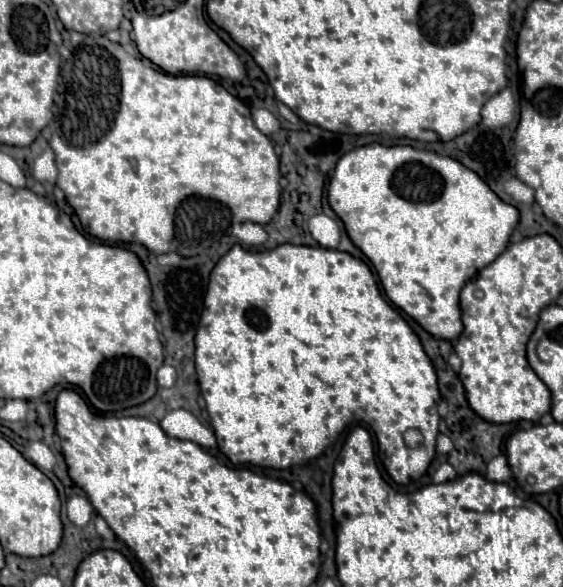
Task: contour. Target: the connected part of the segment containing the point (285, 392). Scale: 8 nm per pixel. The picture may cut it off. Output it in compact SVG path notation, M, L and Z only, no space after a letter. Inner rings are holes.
M283 243L271 251L247 251L241 245L233 245L227 255L219 259L215 269L209 277L209 289L201 313L201 321L195 335L195 369L201 385L201 393L207 403L207 411L211 415L211 425L215 429L215 437L219 449L231 459L235 465L259 465L259 467L273 467L273 469L287 469L295 463L305 463L309 459L319 457L335 441L346 426L359 421L373 429L379 443L379 457L395 483L409 483L419 479L431 459L435 457L435 443L439 433L439 387L437 387L437 373L423 351L423 345L411 325L381 297L377 281L369 269L369 265L345 251L325 249L325 247L307 247L307 245L291 245ZM409 429L417 429L423 435L423 445L417 449L409 449L403 441L403 433Z

